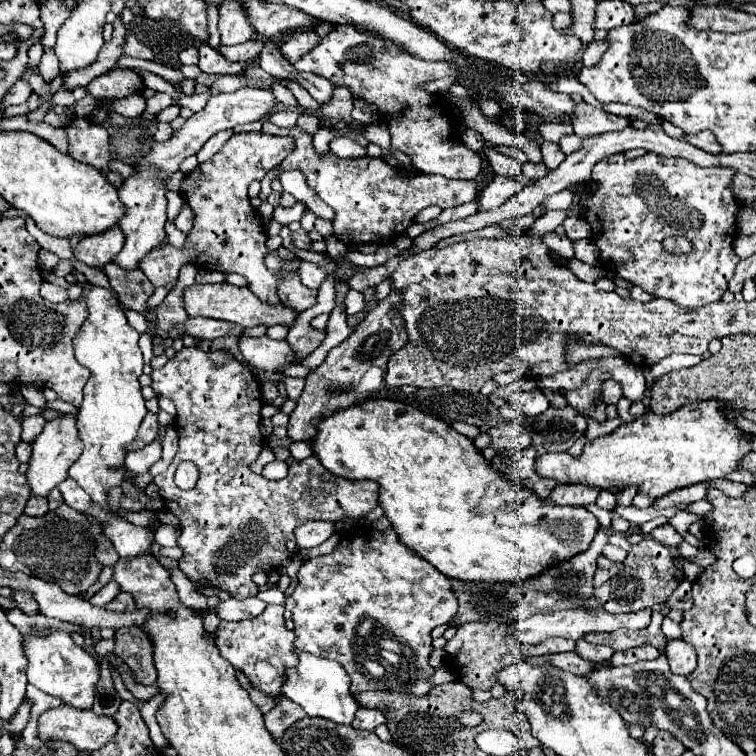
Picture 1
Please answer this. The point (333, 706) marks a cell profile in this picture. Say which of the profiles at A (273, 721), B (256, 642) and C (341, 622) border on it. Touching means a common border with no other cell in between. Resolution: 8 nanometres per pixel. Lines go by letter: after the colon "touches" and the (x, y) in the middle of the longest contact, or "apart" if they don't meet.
A: touches (295, 703)
B: touches (285, 670)
C: touches (335, 661)

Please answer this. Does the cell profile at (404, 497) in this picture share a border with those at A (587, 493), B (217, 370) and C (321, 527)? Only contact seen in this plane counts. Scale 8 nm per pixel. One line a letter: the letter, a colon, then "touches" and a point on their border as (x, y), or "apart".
A: touches (565, 504)
B: touches (349, 478)
C: apart

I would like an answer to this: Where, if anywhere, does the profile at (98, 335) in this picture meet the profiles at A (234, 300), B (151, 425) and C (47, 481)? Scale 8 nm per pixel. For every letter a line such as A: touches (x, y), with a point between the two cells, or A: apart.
A: apart
B: touches (139, 428)
C: touches (82, 445)

